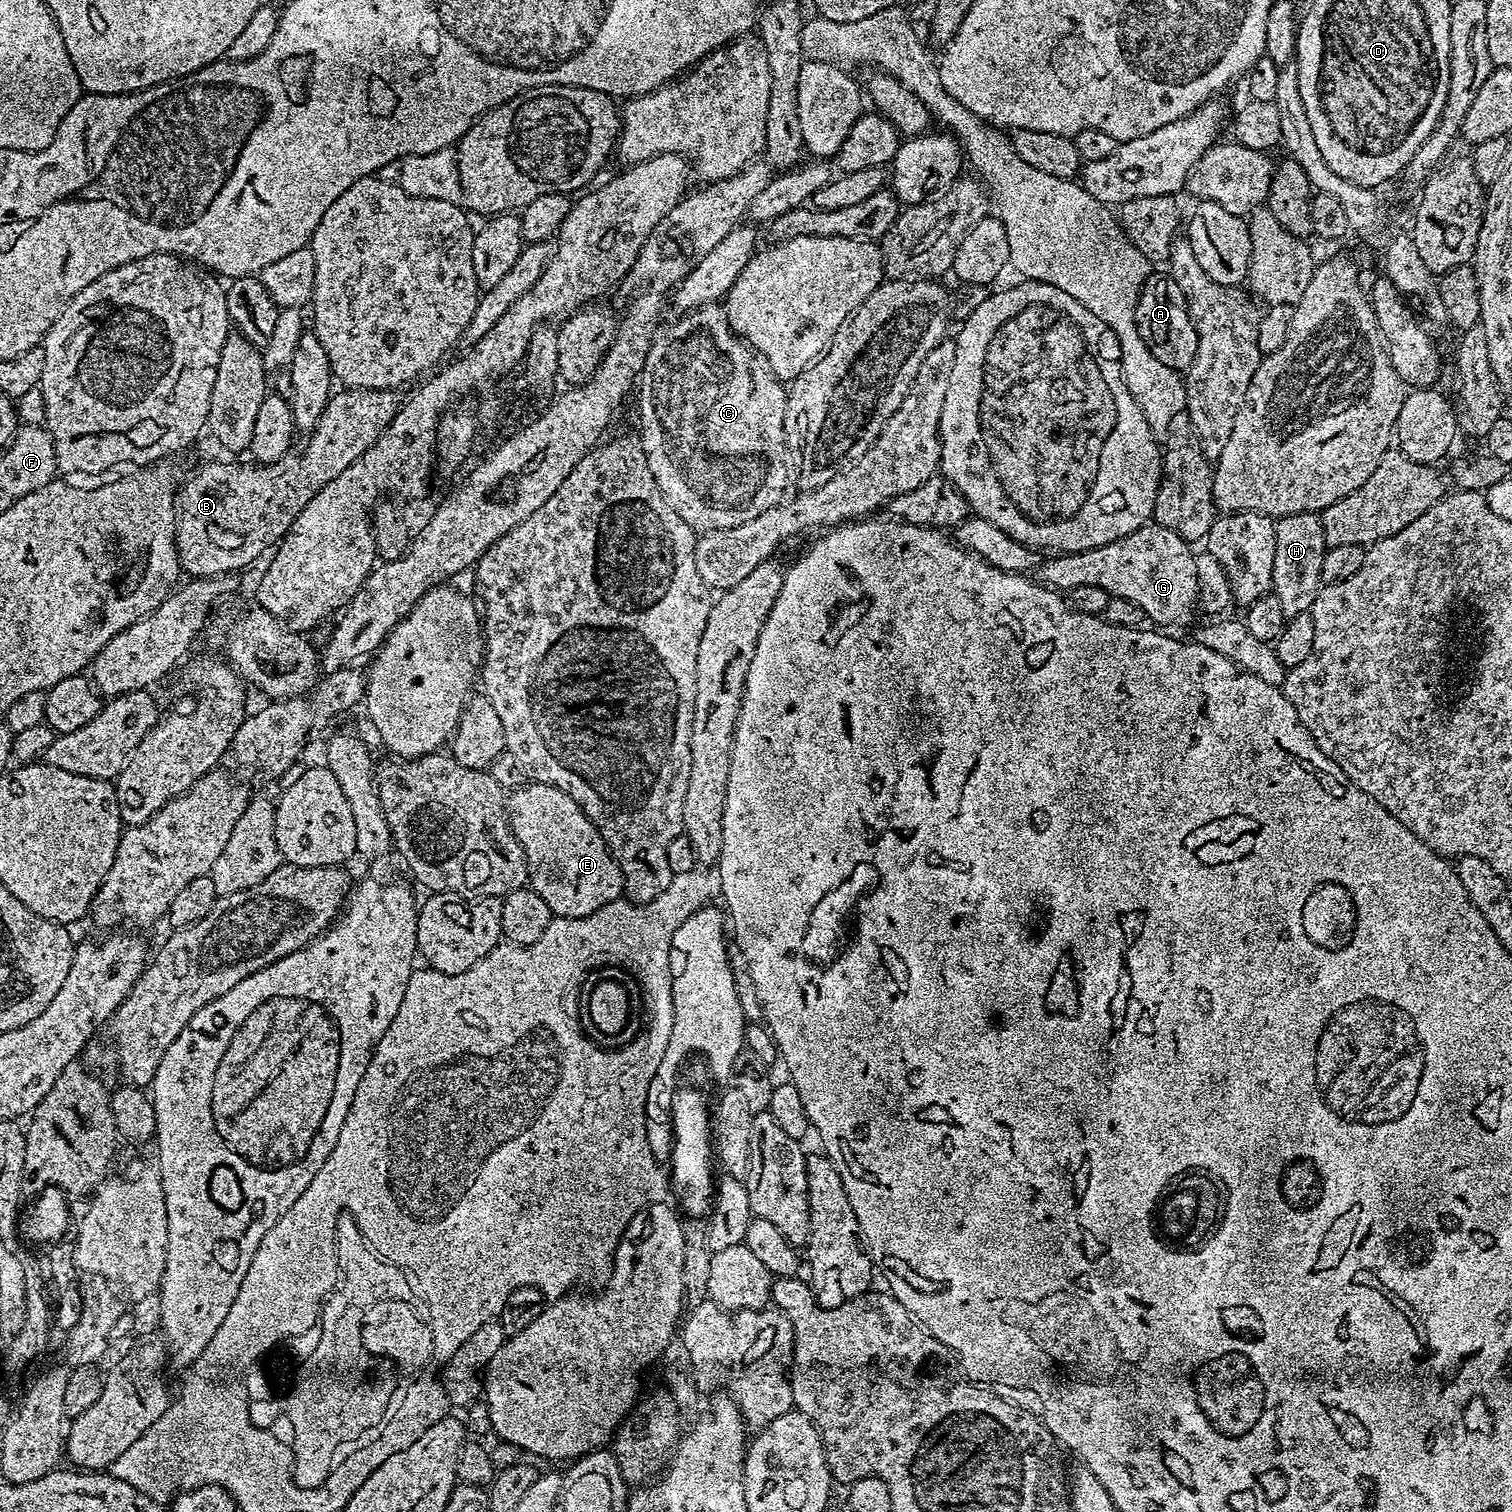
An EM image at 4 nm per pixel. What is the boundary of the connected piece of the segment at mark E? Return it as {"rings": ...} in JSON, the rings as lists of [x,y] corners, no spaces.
{"rings":[[[529,782],[517,788],[507,797],[508,821],[526,854],[528,879],[531,888],[539,894],[542,902],[550,906],[553,917],[582,918],[597,912],[602,906],[621,899],[624,879],[618,862],[610,854],[606,842],[590,822],[590,818],[562,790],[549,784]]]}

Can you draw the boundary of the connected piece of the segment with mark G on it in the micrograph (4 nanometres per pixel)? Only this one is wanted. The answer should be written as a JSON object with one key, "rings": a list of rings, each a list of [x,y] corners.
{"rings":[[[1155,522],[1144,524],[1114,542],[1106,542],[1101,548],[1049,555],[1041,559],[1034,576],[1045,588],[1055,588],[1061,594],[1074,590],[1074,586],[1102,586],[1110,598],[1117,596],[1134,602],[1149,621],[1173,624],[1176,628],[1191,622],[1192,607],[1195,609],[1198,604],[1193,545],[1178,538],[1174,530],[1166,530],[1166,526]]]}

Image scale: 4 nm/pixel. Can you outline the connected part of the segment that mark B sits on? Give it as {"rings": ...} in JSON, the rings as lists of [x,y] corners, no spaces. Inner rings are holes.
{"rings":[[[344,388],[333,391],[326,402],[326,410],[318,418],[318,426],[307,433],[304,449],[300,453],[289,454],[273,464],[204,464],[188,481],[178,488],[176,505],[176,553],[180,559],[181,569],[189,577],[226,576],[239,573],[239,568],[252,564],[264,551],[280,543],[284,535],[292,531],[292,523],[302,514],[306,502],[326,486],[346,466],[350,466],[390,426],[392,419],[398,414],[402,403],[399,391],[370,390],[369,388]]]}

